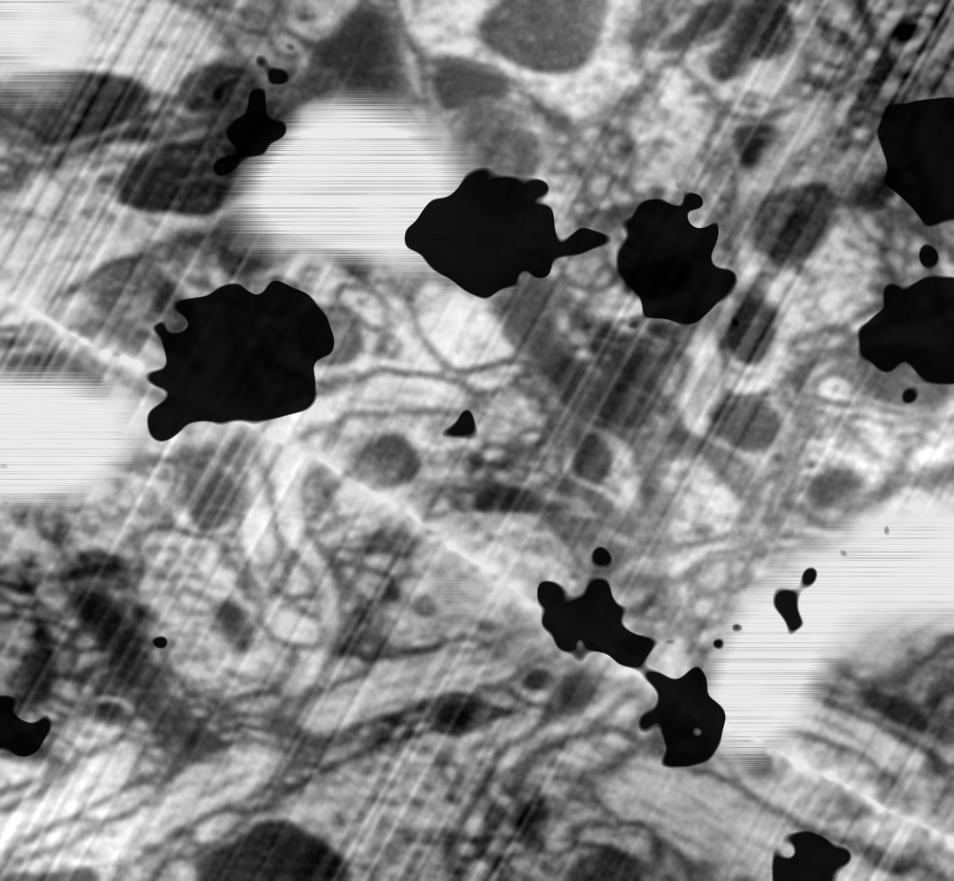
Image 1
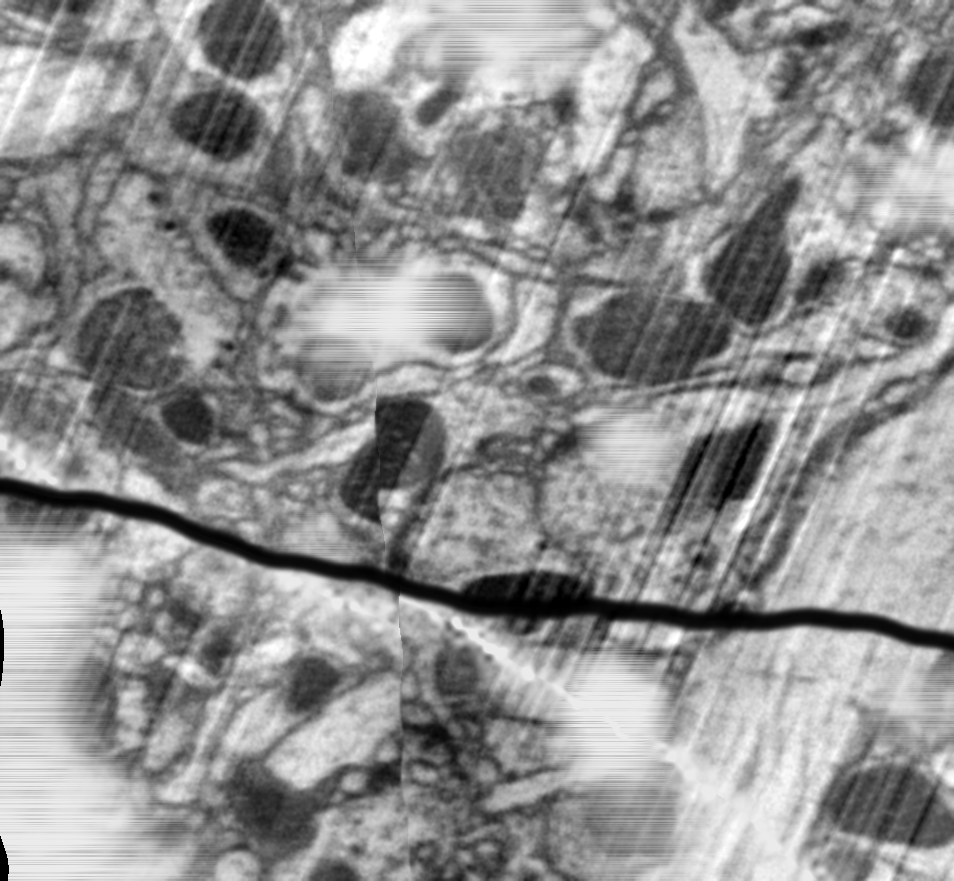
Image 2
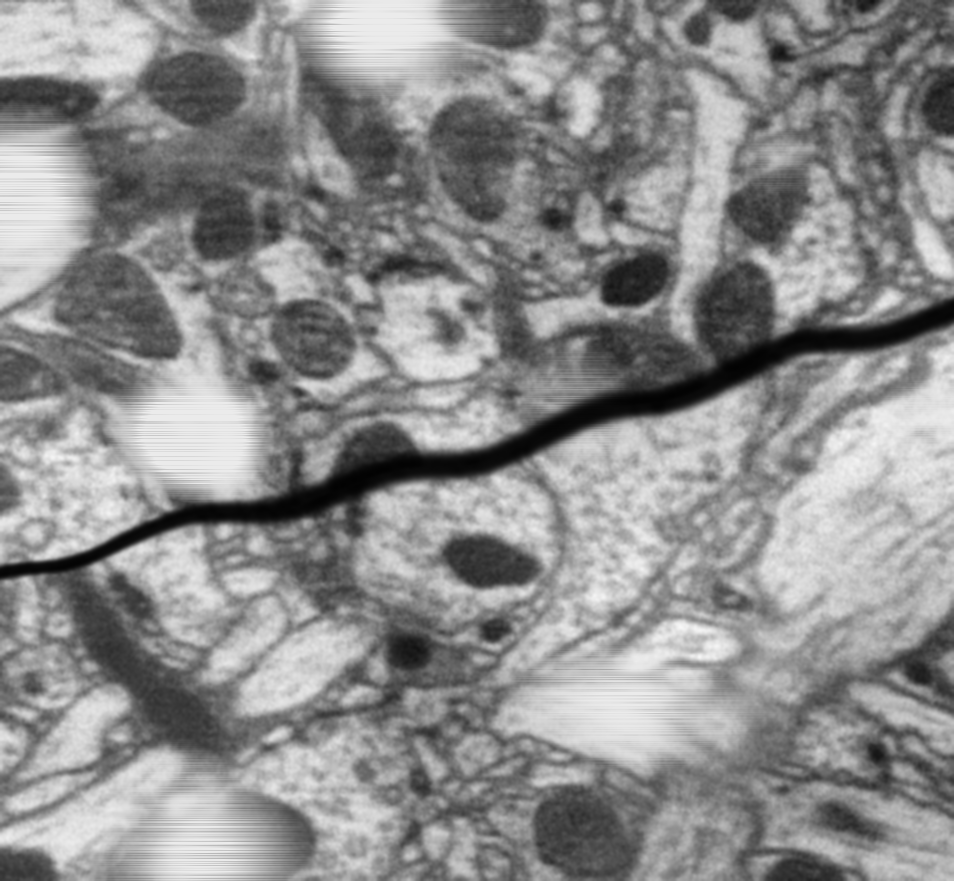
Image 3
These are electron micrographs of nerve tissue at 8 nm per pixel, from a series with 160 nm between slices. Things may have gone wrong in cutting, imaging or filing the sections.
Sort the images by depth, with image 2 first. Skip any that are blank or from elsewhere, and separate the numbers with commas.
2, 3, 1

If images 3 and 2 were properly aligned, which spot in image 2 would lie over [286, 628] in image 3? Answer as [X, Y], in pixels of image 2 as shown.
[350, 675]

